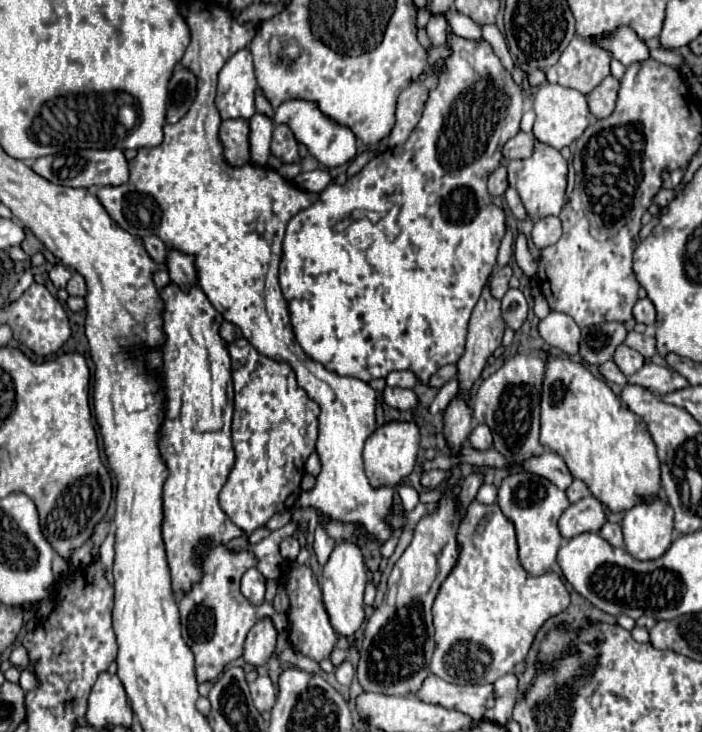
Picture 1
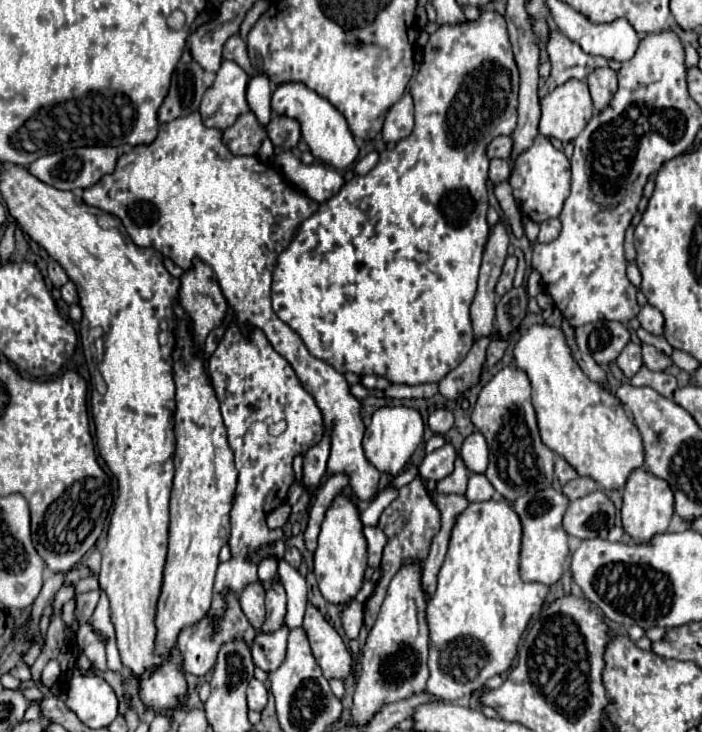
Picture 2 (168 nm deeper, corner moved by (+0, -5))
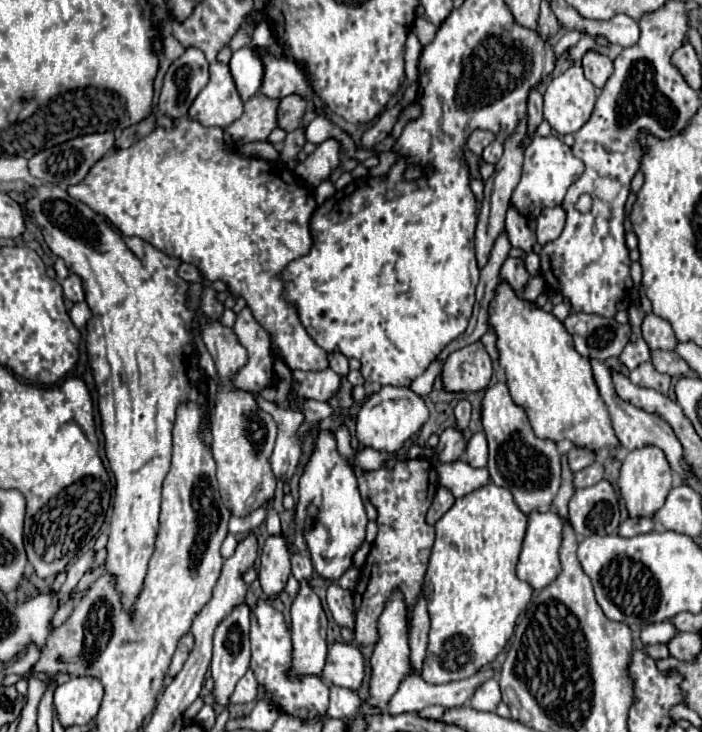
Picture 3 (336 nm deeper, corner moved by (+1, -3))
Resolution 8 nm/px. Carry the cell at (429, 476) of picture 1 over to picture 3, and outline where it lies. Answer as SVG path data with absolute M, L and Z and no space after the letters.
M452 426L452 428L446 428L442 434L440 434L440 442L438 442L438 448L436 448L436 456L430 458L436 466L442 464L442 462L452 462L456 458L460 458L466 450L466 438L464 434Z

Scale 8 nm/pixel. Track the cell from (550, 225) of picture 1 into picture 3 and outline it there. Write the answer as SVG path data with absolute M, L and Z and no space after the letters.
M562 206L542 210L542 214L536 218L538 244L544 246L544 244L556 240L562 234L564 224L566 224L566 212L562 210Z

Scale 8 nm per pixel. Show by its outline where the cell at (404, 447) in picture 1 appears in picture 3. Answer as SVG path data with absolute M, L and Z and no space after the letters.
M382 386L378 392L372 392L360 406L360 412L356 416L356 438L364 446L384 452L396 452L410 436L414 436L422 428L426 420L428 408L416 392L402 386Z

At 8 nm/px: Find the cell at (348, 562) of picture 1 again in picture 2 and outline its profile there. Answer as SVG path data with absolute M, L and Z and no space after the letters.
M337 496L325 514L319 532L319 546L315 550L317 584L329 604L347 604L363 586L363 572L367 568L367 542L361 528L363 524L353 502L349 498Z

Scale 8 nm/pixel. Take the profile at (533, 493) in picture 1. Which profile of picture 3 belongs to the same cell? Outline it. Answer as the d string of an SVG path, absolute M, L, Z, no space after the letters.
M532 512L528 516L528 530L524 538L524 546L520 552L520 560L516 566L516 576L532 586L532 590L542 590L560 574L560 558L558 548L562 542L562 518L554 512Z

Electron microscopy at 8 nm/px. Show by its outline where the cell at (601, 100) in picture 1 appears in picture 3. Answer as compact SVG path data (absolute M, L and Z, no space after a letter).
M588 50L584 56L582 56L582 68L584 68L584 74L586 78L596 86L596 88L602 88L606 84L606 80L610 78L610 74L614 72L612 68L612 60L596 50Z

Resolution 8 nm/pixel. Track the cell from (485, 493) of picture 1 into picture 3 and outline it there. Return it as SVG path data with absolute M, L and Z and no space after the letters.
M464 458L440 464L438 476L440 476L440 486L450 490L454 494L454 498L460 498L490 482L486 468L474 468Z

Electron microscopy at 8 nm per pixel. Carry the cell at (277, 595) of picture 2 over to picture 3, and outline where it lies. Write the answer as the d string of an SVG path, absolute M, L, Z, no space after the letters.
M268 536L262 552L260 552L260 570L258 580L262 584L262 590L274 598L280 590L284 590L284 584L290 576L290 552L286 548L284 536Z

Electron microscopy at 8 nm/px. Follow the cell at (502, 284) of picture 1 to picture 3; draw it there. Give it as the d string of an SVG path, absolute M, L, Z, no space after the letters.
M506 258L506 262L502 264L502 270L500 270L500 278L506 280L516 292L524 292L530 276L528 276L528 270L526 270L522 258Z

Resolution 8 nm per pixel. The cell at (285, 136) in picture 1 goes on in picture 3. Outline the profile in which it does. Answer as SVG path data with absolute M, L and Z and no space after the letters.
M290 94L282 98L278 108L278 126L284 128L286 132L296 130L306 112L306 104L308 104L306 98L302 98L300 94Z

